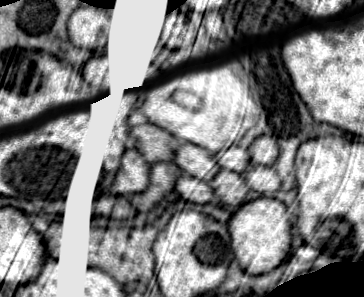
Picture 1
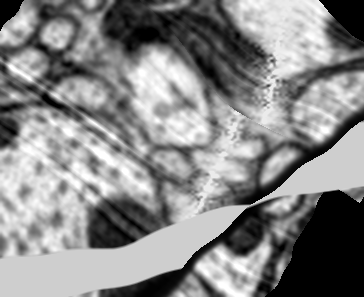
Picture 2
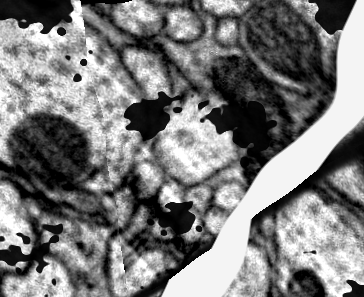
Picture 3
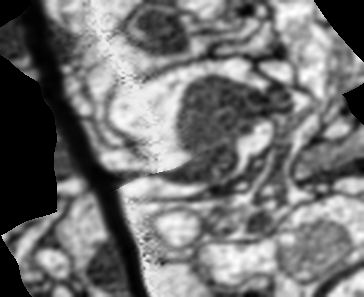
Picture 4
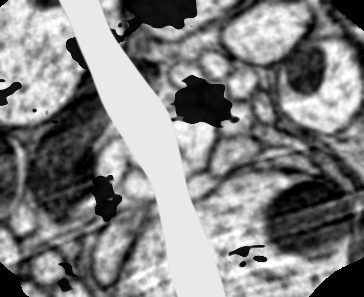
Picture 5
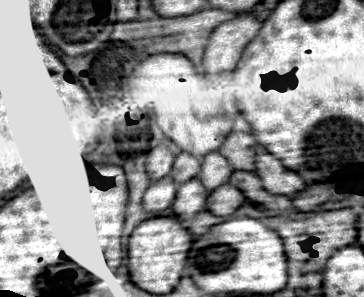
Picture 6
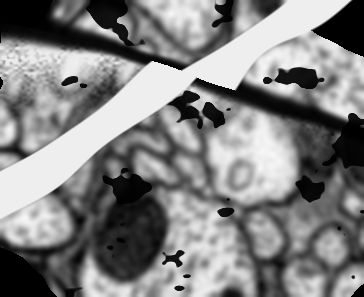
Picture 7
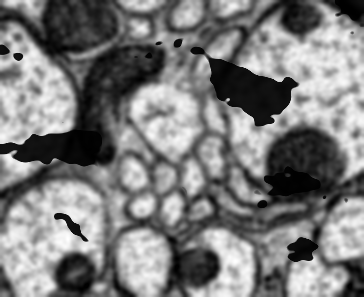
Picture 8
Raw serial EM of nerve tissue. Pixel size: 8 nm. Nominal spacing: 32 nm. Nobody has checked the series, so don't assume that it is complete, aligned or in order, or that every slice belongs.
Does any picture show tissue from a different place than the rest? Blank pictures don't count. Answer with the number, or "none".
4

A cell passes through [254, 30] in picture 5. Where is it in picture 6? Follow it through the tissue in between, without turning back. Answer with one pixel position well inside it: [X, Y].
[157, 250]

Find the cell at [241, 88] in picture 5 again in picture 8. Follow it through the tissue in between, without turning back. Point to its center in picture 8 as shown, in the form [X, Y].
[172, 210]

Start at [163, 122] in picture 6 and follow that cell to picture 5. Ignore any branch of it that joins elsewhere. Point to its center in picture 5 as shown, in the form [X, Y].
[185, 140]

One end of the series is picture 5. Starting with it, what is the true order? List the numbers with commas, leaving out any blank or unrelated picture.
5, 8, 2, 3, 1, 7, 6

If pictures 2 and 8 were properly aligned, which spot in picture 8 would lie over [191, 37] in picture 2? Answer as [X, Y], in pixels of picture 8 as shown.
[108, 75]

